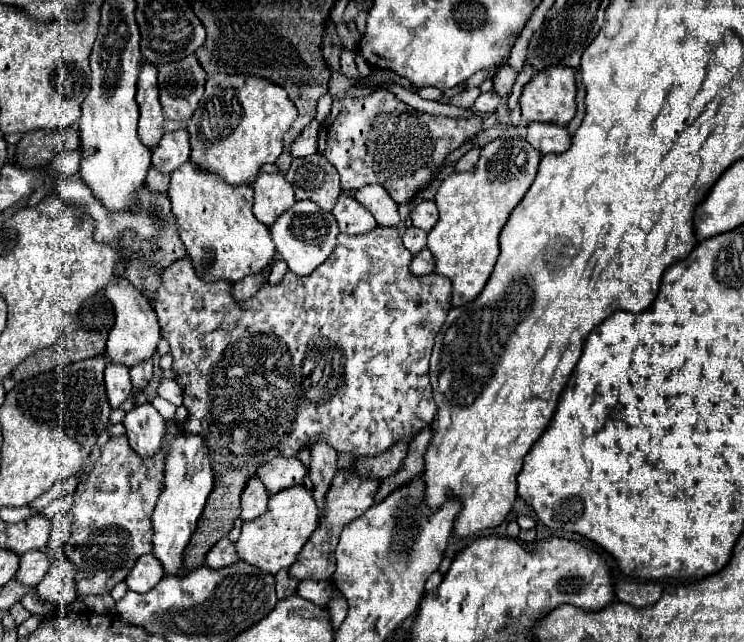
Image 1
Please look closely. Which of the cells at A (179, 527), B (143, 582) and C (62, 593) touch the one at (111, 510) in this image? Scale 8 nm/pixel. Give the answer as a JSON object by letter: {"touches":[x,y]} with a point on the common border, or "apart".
{"A":{"touches":[162,489]},"B":{"touches":[135,562]},"C":{"touches":[74,575]}}

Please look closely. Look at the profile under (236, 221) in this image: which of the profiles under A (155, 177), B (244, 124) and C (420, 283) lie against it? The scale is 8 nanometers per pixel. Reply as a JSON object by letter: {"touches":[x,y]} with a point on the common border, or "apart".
{"A":{"touches":[168,183]},"B":{"touches":[218,174]},"C":{"touches":[204,277]}}

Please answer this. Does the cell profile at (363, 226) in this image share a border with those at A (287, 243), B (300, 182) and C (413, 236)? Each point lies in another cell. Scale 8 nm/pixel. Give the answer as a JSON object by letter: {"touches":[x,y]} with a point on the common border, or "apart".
{"A":{"touches":[336,221]},"B":{"touches":[336,202]},"C":"apart"}

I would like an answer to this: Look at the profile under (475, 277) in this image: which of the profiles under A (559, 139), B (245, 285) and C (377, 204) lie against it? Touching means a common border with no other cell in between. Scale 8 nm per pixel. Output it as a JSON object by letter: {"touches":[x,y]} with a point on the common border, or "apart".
{"A":{"touches":[532,145]},"B":"apart","C":"apart"}

